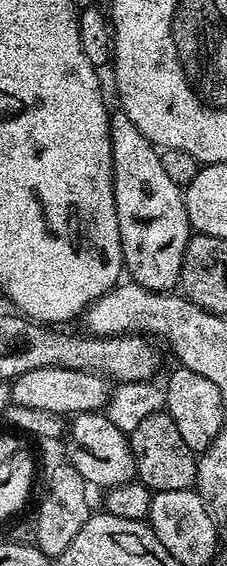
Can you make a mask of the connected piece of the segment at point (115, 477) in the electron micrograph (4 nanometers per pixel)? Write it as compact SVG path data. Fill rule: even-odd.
M89 410L69 419L64 435L69 465L75 466L91 487L109 488L135 481L134 453L130 447L127 431L116 428L105 413Z

